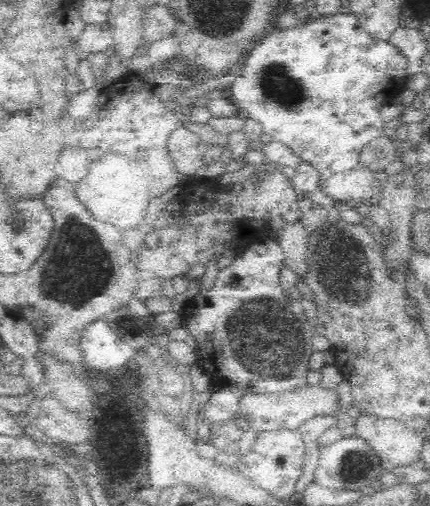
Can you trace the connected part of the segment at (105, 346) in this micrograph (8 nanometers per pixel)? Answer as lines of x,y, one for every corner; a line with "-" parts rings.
103,318
90,322
80,333
78,342
82,365
105,374
127,364
135,356
135,349
113,332

